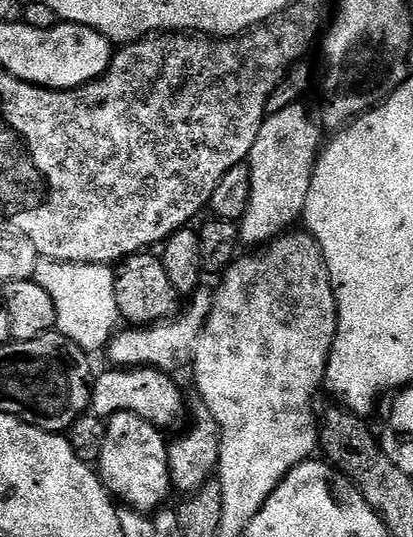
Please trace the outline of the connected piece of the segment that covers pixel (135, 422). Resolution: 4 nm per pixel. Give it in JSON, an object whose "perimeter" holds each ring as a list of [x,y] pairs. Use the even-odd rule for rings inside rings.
{"perimeter":[[[119,412],[108,418],[105,426],[107,439],[103,439],[101,458],[95,462],[105,490],[122,506],[140,513],[156,513],[171,494],[167,437],[157,425],[135,413]]]}

